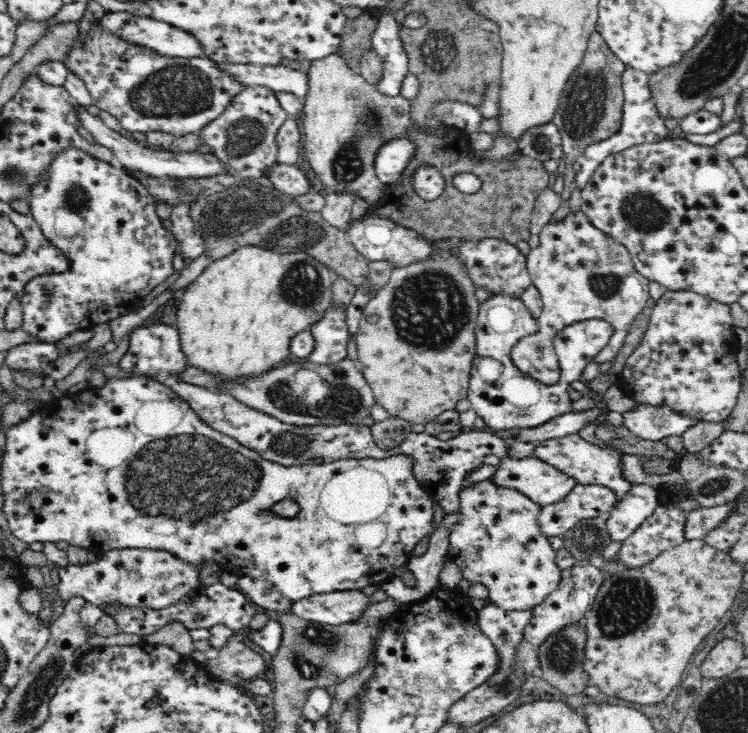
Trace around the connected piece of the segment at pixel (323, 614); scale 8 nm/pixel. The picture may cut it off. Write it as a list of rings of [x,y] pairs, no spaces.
[[[361,590],[336,591],[312,595],[291,608],[300,618],[336,626],[364,619],[369,598]]]

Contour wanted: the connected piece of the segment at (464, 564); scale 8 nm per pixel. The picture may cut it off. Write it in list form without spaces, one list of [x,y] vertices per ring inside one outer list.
[[[484,479],[480,482],[466,482],[465,486],[460,492],[460,524],[458,528],[451,531],[449,536],[449,550],[448,560],[454,562],[461,571],[461,576],[471,583],[482,583],[488,587],[489,600],[496,606],[507,611],[521,611],[530,610],[535,606],[538,606],[544,599],[552,594],[553,590],[558,588],[559,582],[561,581],[561,569],[556,563],[556,550],[550,546],[548,536],[540,532],[540,527],[537,525],[537,512],[540,510],[539,504],[532,502],[527,496],[524,496],[521,492],[514,490],[513,488],[504,488],[500,486],[492,479]]]

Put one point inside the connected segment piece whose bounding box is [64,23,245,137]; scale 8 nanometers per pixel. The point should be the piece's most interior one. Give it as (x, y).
(145, 91)

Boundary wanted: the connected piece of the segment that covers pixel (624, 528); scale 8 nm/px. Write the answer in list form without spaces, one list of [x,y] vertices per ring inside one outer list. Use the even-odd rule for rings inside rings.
[[[632,485],[608,512],[606,526],[611,540],[622,542],[628,538],[646,518],[652,516],[659,502],[659,491],[653,486]]]

